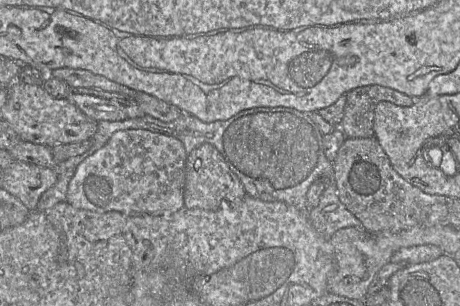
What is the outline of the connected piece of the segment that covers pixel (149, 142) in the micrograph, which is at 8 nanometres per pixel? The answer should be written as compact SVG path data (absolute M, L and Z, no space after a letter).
M132 129L115 132L108 142L91 156L87 157L79 164L76 172L68 185L66 201L71 206L77 209L83 209L93 212L105 213L110 211L117 211L125 215L169 215L177 212L184 207L184 188L185 188L185 174L186 174L186 159L187 153L183 143L175 137L155 133L144 129Z

